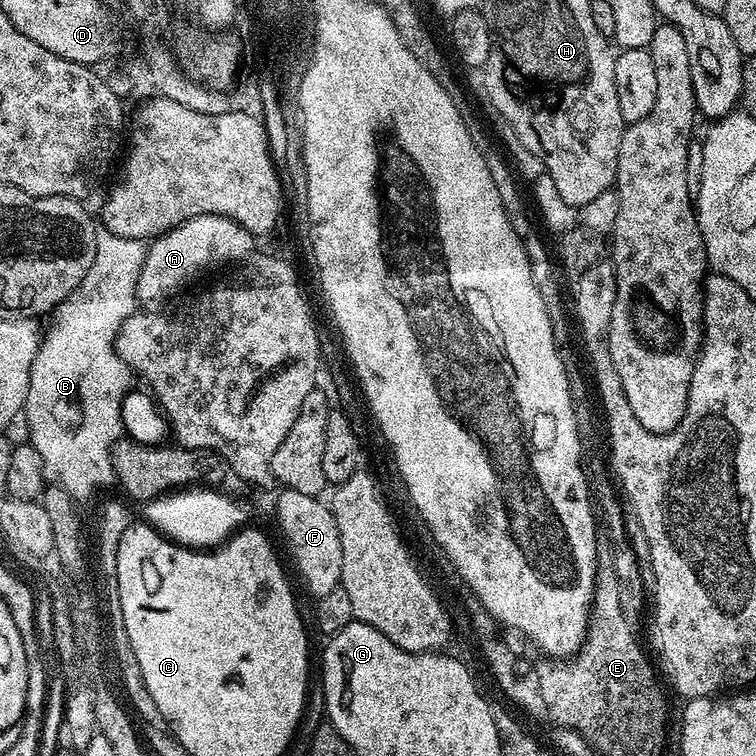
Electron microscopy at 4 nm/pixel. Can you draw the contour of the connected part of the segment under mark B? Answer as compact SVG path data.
M101 231L96 237L96 253L94 254L94 262L90 266L90 270L86 274L86 278L80 284L80 287L60 305L55 313L56 325L52 329L47 329L46 335L41 339L40 349L32 363L32 370L28 374L28 396L24 399L24 407L22 409L23 419L28 419L28 436L27 439L36 447L38 454L42 454L42 462L44 463L44 471L57 485L60 485L72 496L76 502L82 502L95 488L104 488L110 485L116 479L116 472L112 469L112 447L115 446L117 440L121 439L124 432L124 424L122 418L122 404L124 396L130 391L128 383L134 380L134 373L128 367L128 363L120 357L118 351L118 337L121 328L128 323L133 314L138 310L138 297L136 294L136 283L138 282L138 274L140 268L144 265L144 254L146 248L139 240L127 240L121 236L115 236L106 231Z

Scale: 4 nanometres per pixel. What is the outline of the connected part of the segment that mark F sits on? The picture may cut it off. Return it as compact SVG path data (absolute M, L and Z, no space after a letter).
M284 488L281 496L276 500L276 520L280 523L280 532L288 543L288 552L308 587L312 598L319 598L330 594L330 590L341 587L340 575L342 574L342 538L338 534L338 522L334 518L331 507L323 504L323 499L311 496L310 494L298 494L298 490Z

